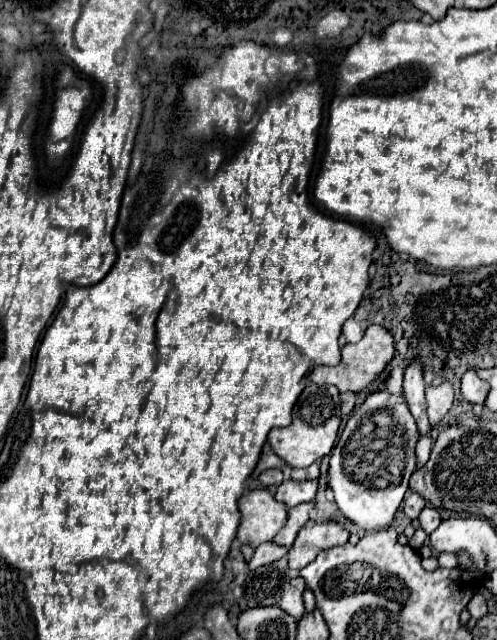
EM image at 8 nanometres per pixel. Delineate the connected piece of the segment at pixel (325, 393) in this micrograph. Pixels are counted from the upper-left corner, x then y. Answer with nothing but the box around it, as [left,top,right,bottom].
[269,383,341,467]

